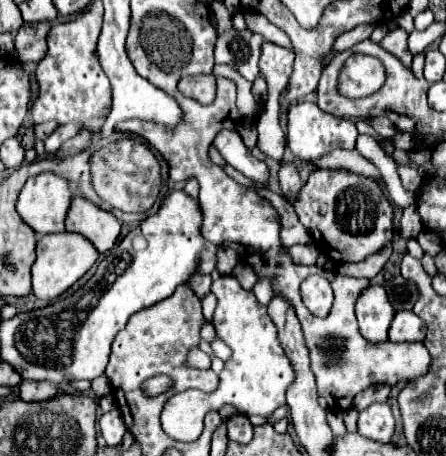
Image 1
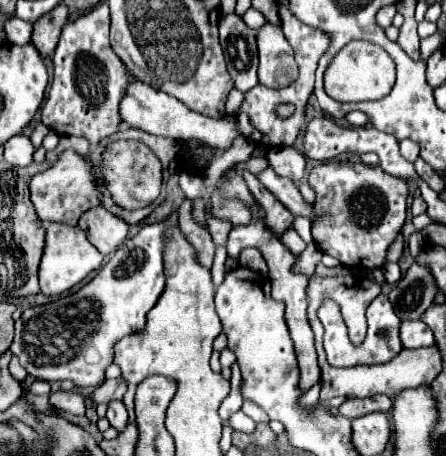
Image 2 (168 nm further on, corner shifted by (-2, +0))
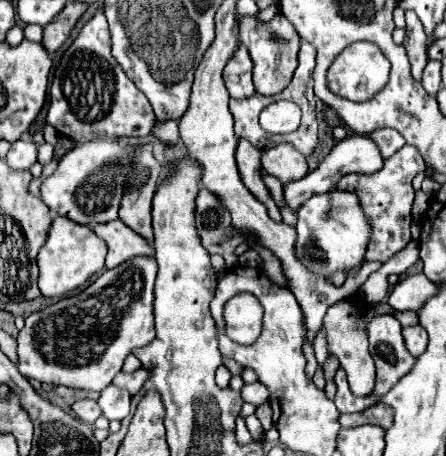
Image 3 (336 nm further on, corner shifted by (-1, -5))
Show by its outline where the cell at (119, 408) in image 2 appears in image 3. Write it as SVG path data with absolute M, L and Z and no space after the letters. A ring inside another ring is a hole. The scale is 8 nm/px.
M113 384L105 388L99 396L99 408L103 410L103 416L107 420L123 420L129 414L129 402L131 402L129 392Z

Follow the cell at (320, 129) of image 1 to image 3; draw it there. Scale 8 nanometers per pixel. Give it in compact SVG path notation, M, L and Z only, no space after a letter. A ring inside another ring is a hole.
M381 128L381 130L375 130L371 132L371 140L377 144L377 148L381 150L381 156L387 160L389 156L393 156L399 148L405 146L405 140L403 136L393 130L393 128Z

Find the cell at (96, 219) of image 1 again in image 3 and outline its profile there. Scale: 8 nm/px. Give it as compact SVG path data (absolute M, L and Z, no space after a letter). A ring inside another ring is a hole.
M121 220L95 224L91 226L93 232L107 244L107 268L115 268L123 264L125 260L131 260L133 256L153 256L155 250L149 246L145 238L141 238L137 232L127 228Z

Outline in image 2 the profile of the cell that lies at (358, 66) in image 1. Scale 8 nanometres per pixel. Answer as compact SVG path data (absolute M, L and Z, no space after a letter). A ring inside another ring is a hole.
M350 41L340 49L324 73L324 89L336 101L370 101L382 99L394 87L396 69L390 55L370 41Z

